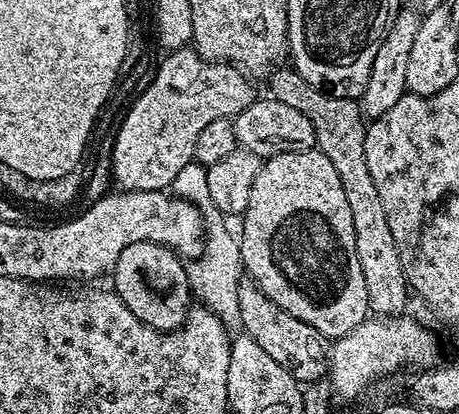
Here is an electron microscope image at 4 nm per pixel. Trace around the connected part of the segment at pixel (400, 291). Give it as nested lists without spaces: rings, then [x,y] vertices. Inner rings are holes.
[[[290,65],[274,68],[270,72],[270,79],[270,98],[285,101],[285,105],[293,105],[293,109],[301,109],[301,113],[309,117],[309,125],[313,125],[315,134],[315,147],[325,153],[329,161],[333,161],[333,169],[337,169],[341,177],[345,201],[349,201],[349,209],[353,213],[353,237],[357,241],[357,261],[361,261],[361,274],[365,276],[365,293],[369,293],[368,308],[375,315],[400,314],[406,308],[403,306],[407,303],[409,288],[401,269],[397,241],[393,241],[381,197],[377,197],[377,185],[373,185],[373,177],[369,177],[369,165],[365,161],[367,123],[362,106],[356,100],[333,97],[318,91]]]

